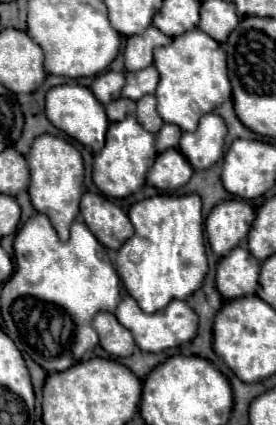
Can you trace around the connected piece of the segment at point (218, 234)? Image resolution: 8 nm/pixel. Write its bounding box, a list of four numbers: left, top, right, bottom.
[204,199,254,255]

